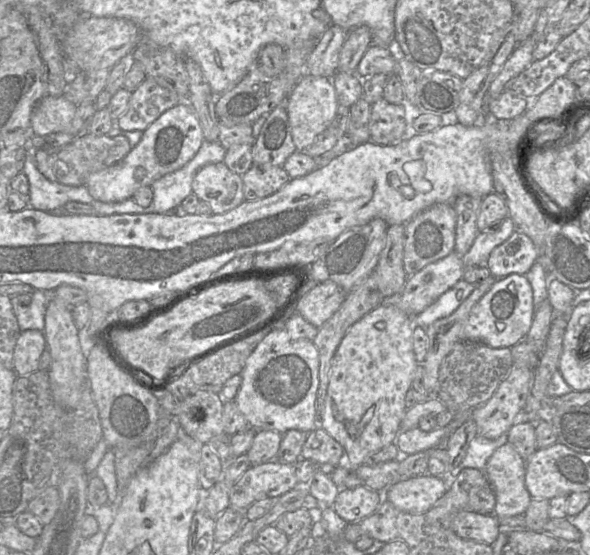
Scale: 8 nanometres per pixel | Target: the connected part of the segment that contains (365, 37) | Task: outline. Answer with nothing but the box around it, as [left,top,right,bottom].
[338,26,372,73]

